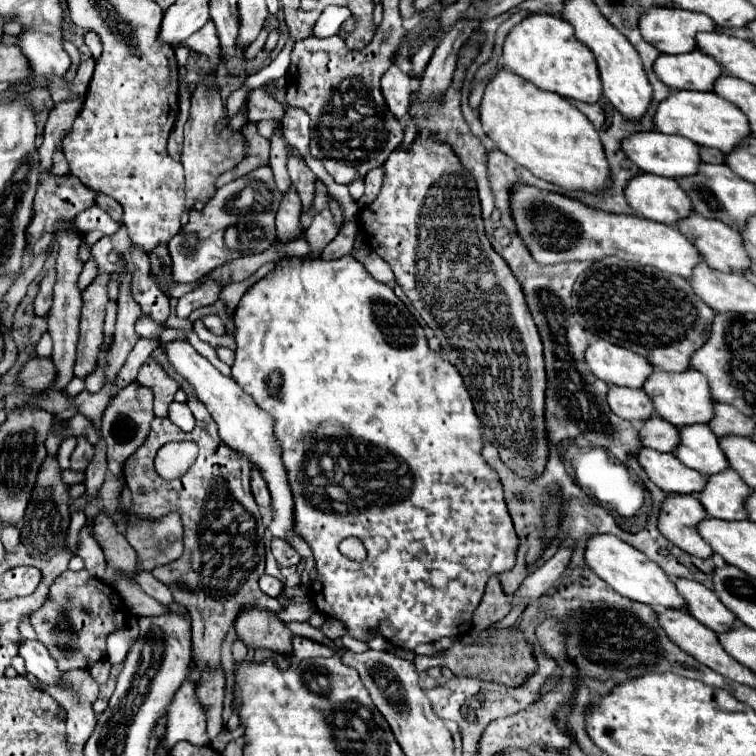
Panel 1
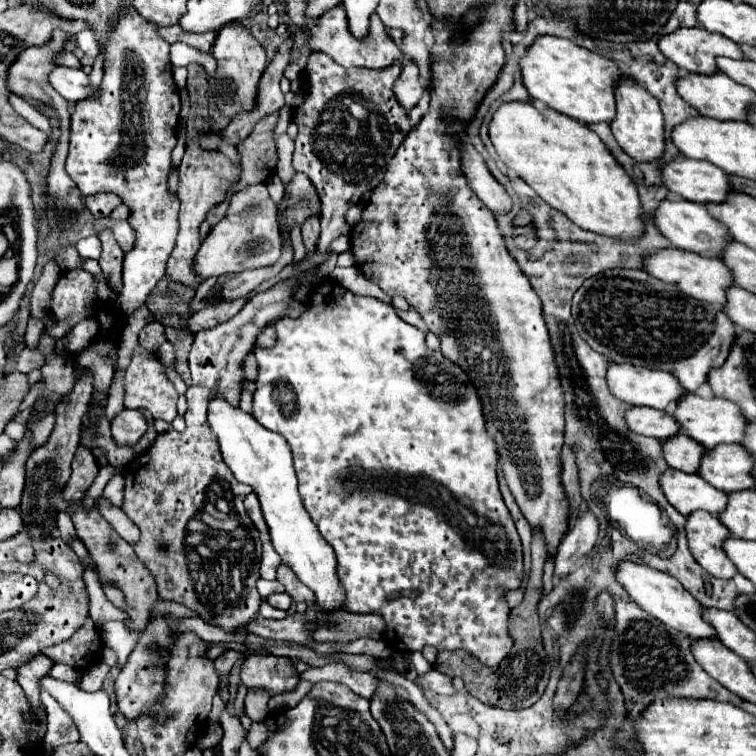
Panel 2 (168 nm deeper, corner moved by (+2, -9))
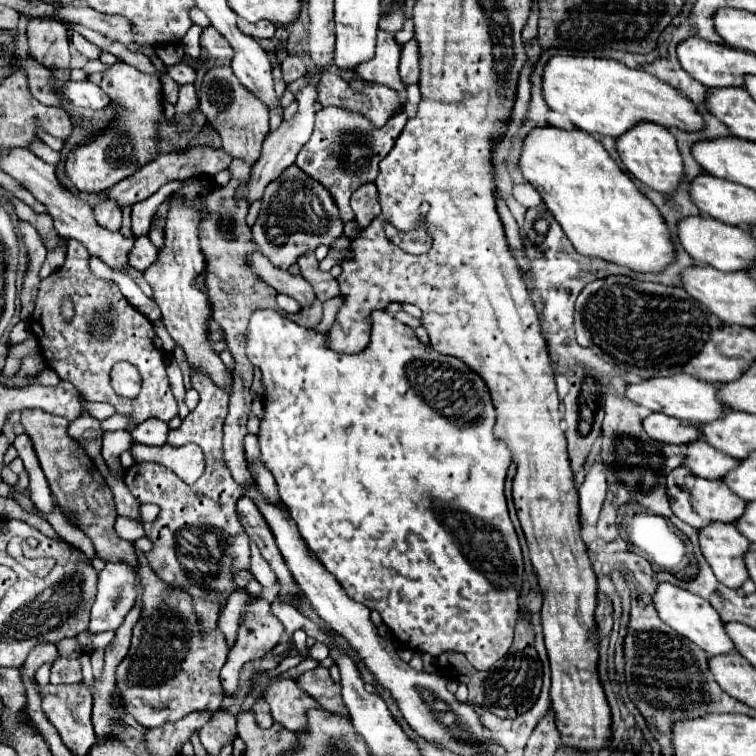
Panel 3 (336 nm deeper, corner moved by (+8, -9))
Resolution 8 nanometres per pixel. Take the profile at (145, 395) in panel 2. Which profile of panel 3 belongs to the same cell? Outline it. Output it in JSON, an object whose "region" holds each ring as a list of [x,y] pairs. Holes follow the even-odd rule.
{"region":[[[69,240],[65,264],[39,284],[31,330],[39,338],[43,358],[51,370],[55,370],[63,380],[69,380],[87,400],[109,402],[119,414],[133,416],[127,430],[147,418],[169,422],[177,416],[177,400],[167,382],[165,350],[153,330],[153,324],[127,302],[111,280],[95,278],[87,260],[87,248],[77,240]],[[67,296],[75,310],[71,320],[61,316],[61,304]],[[121,360],[137,366],[143,376],[143,388],[137,398],[123,398],[115,394],[111,386],[111,368]]]}

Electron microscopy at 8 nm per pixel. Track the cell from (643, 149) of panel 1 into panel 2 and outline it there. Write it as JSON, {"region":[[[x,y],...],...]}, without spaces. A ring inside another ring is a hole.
{"region":[[[685,156],[663,168],[663,182],[673,194],[697,204],[727,202],[735,192],[729,174],[711,162],[691,160]]]}

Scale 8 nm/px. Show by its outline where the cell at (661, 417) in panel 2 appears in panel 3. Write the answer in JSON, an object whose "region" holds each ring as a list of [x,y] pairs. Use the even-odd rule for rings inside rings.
{"region":[[[649,414],[643,420],[643,428],[651,438],[669,444],[687,444],[699,438],[695,424],[679,418],[669,418],[667,414]]]}

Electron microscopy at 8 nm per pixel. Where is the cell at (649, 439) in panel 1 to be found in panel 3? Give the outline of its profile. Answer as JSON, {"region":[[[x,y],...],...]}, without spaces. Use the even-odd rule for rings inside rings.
{"region":[[[705,440],[689,442],[685,448],[687,452],[683,456],[683,466],[687,466],[699,478],[719,480],[721,474],[727,474],[737,464],[735,458],[717,452]]]}

